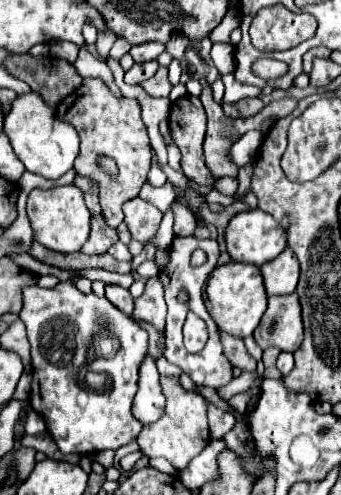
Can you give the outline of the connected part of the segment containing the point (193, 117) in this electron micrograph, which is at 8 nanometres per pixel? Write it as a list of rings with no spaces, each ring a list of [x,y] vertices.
[[[186,95],[172,103],[170,107],[170,131],[174,143],[182,151],[182,171],[196,185],[212,187],[216,179],[210,179],[210,171],[206,171],[202,141],[206,133],[206,111],[198,97]]]

